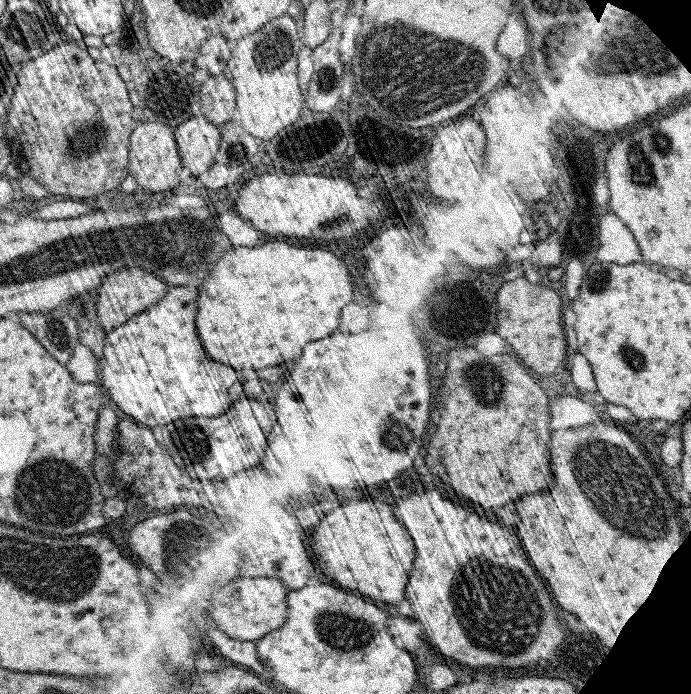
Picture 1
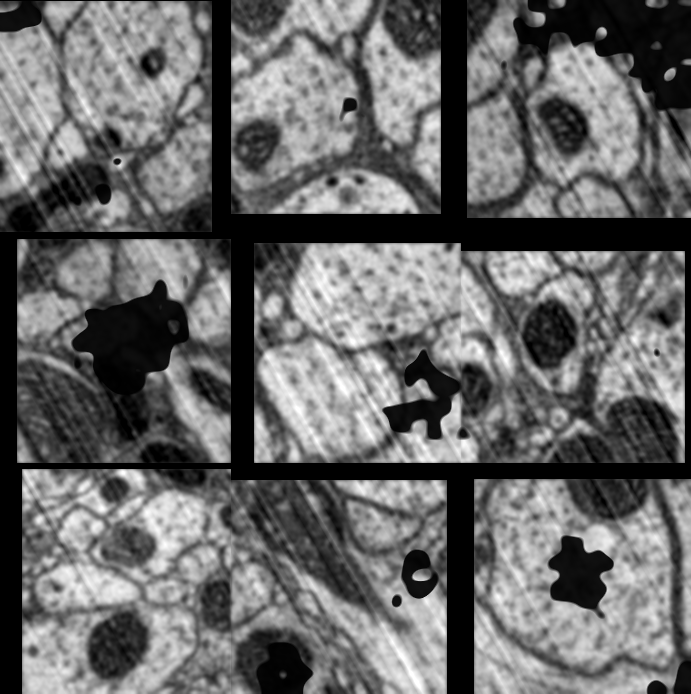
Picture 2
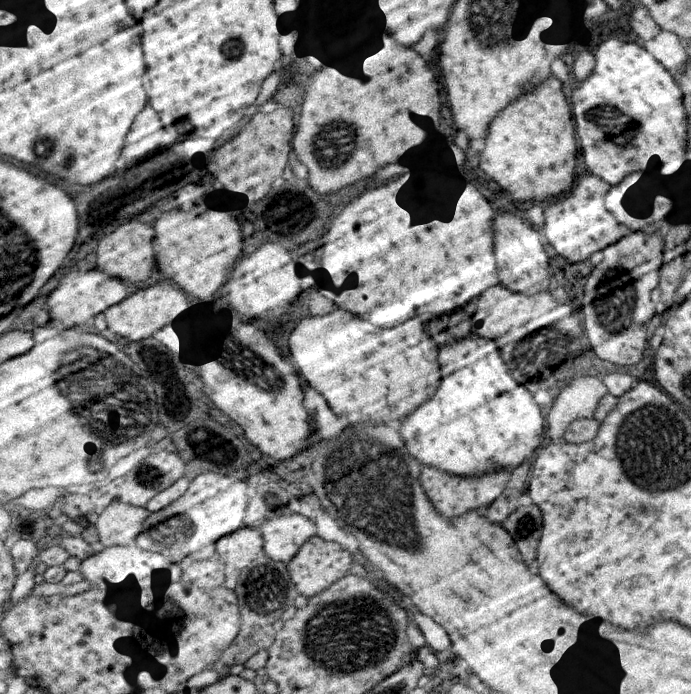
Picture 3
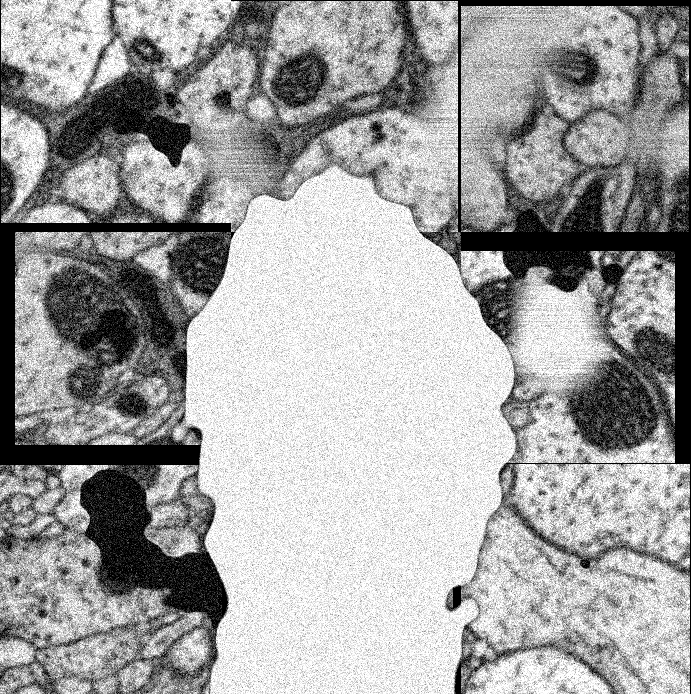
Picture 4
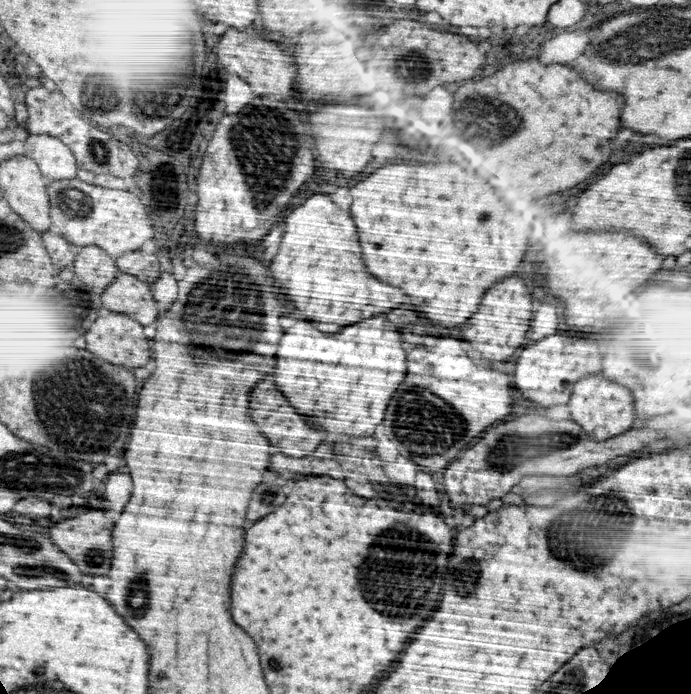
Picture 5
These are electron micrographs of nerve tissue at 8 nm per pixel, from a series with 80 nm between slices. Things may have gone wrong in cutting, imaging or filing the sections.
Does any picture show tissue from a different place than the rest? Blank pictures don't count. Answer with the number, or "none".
none

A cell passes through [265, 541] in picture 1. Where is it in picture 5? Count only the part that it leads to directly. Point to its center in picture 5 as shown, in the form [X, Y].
[547, 373]

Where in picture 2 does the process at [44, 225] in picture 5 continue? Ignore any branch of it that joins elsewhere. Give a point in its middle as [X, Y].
[72, 587]

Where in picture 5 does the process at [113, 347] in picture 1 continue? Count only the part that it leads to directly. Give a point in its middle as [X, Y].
[341, 385]

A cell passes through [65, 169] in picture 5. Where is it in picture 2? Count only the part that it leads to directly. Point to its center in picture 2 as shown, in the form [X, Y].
[80, 529]

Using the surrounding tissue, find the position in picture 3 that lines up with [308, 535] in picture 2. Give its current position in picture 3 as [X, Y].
[383, 510]

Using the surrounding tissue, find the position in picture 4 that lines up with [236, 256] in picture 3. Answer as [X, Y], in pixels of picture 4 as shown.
[206, 190]

